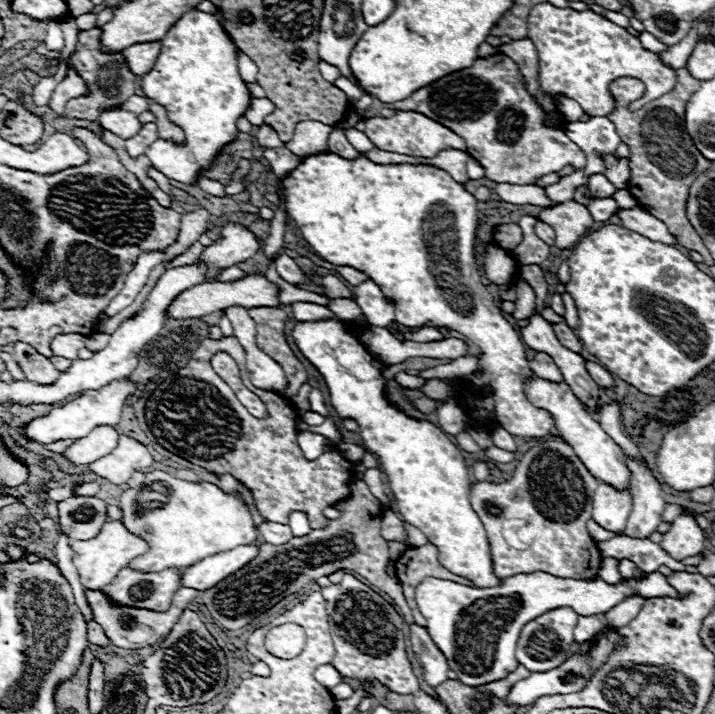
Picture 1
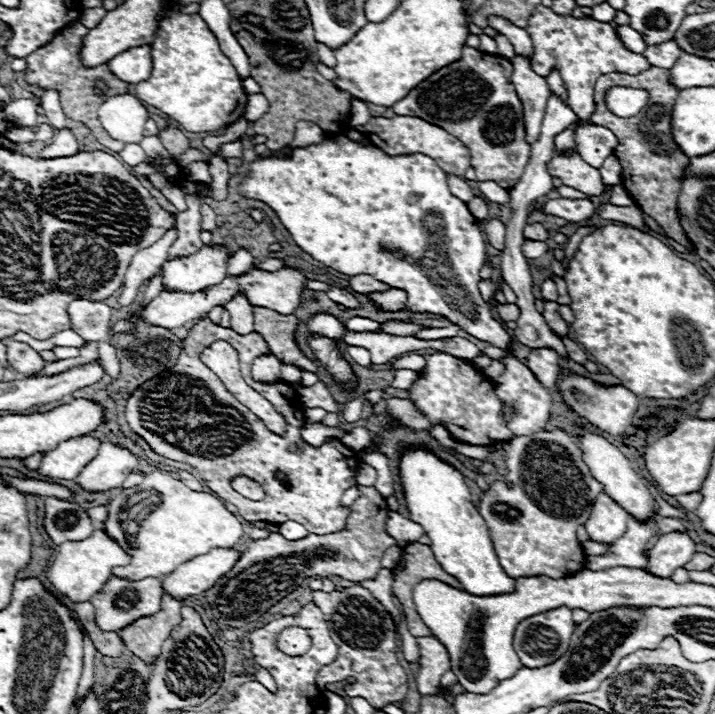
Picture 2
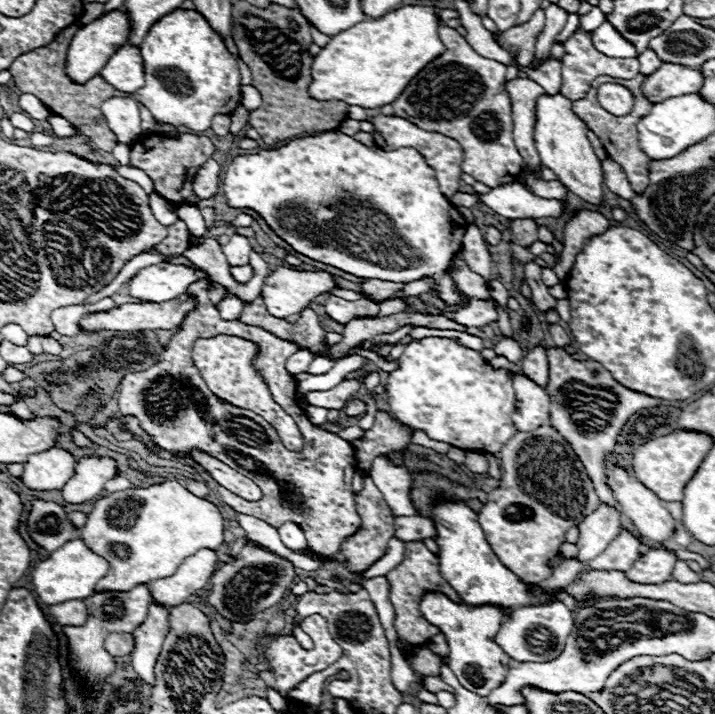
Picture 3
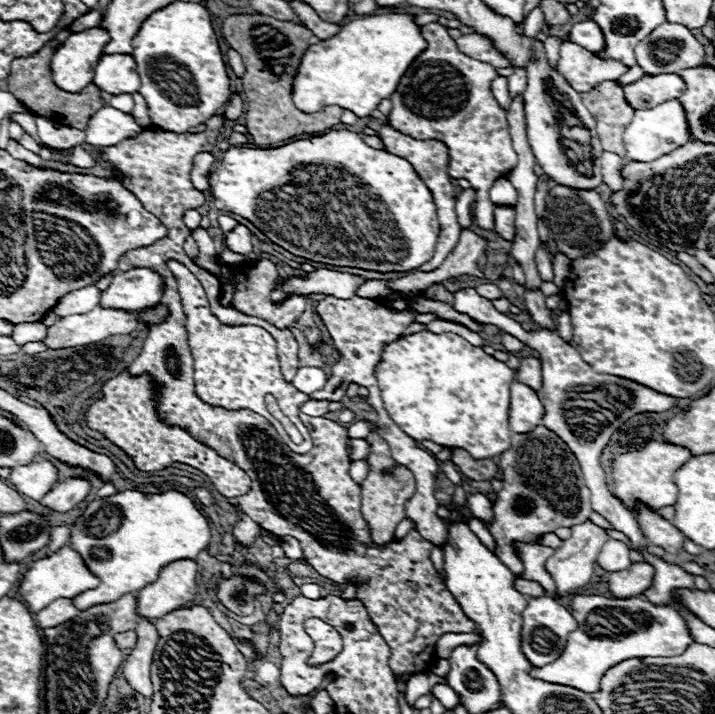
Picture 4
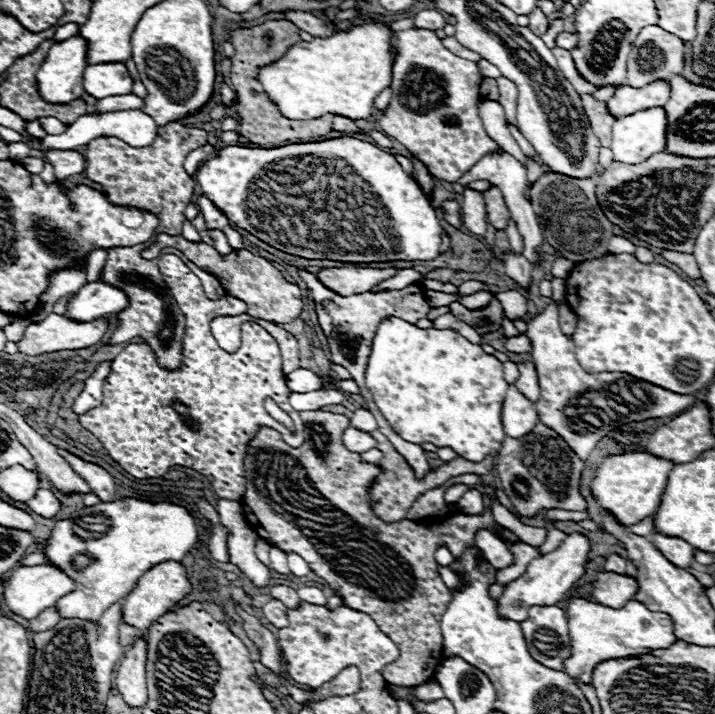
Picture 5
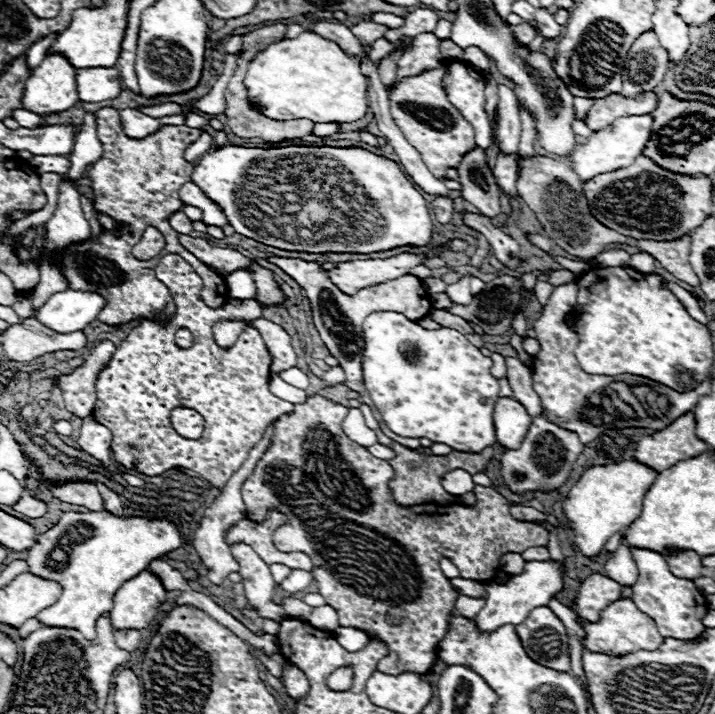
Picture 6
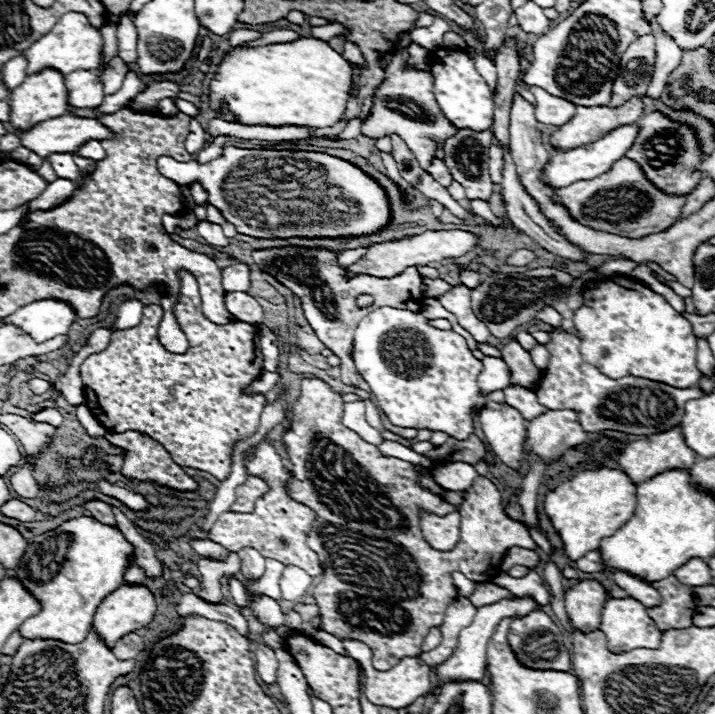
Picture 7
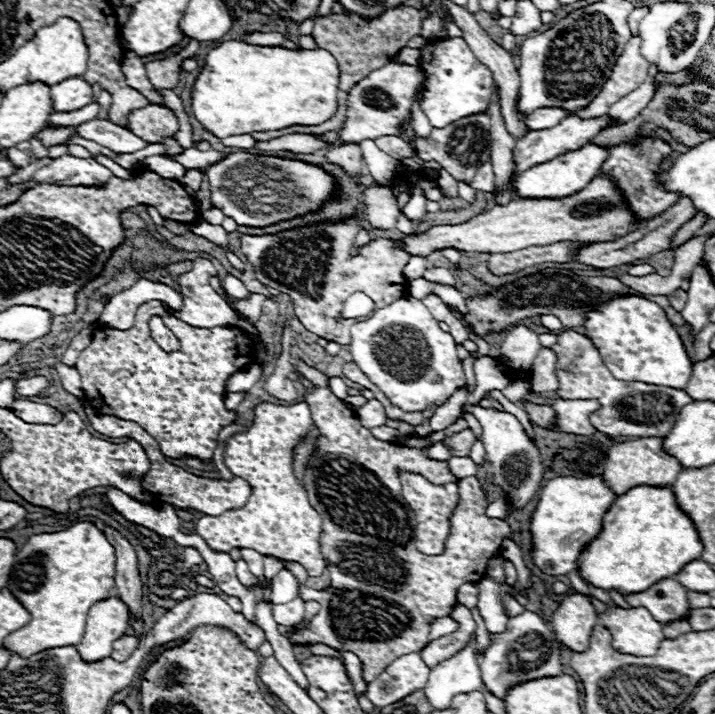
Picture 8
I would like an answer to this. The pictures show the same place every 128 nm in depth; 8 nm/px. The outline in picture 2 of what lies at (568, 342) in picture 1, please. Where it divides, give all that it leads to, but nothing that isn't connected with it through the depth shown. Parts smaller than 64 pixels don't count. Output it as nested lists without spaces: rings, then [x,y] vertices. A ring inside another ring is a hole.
[[[542,298],[542,302],[544,302],[544,320],[548,322],[548,326],[556,332],[556,334],[568,334],[568,324],[560,318],[560,314],[558,314],[558,302],[550,302],[550,300],[544,300]]]

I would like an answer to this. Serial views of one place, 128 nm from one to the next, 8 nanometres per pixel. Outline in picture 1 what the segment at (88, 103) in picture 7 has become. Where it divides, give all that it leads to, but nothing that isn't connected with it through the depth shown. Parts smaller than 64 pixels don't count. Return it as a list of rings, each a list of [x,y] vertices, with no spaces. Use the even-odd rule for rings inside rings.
[[[160,42],[134,44],[134,46],[126,48],[122,54],[124,54],[124,60],[126,60],[128,68],[132,70],[132,74],[142,78],[144,74],[148,74],[152,70],[152,66],[160,54]]]

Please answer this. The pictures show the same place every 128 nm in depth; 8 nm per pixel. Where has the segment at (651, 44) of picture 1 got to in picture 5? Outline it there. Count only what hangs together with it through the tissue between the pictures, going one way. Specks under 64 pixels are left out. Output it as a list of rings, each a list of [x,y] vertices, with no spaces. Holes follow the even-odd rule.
[[[560,32],[560,34],[556,36],[556,46],[558,46],[558,48],[572,50],[572,48],[576,46],[576,42],[578,42],[578,36],[572,34],[572,32]]]

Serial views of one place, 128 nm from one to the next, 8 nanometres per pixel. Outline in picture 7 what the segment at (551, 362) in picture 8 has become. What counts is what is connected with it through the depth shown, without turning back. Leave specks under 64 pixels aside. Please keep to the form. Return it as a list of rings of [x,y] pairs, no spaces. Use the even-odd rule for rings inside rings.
[[[536,344],[534,350],[530,352],[530,356],[532,356],[532,362],[534,362],[534,366],[538,368],[538,372],[544,372],[544,370],[548,368],[550,354],[548,354],[548,350],[546,350],[542,344]]]

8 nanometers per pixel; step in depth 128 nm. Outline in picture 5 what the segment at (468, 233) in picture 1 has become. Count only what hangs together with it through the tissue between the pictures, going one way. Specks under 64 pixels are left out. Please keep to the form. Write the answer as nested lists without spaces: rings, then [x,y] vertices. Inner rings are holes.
[[[358,138],[288,144],[282,148],[226,146],[198,166],[196,182],[226,218],[262,242],[294,256],[338,262],[432,260],[440,252],[442,228],[436,210],[422,196],[392,154]],[[510,386],[504,404],[502,404],[502,428],[504,434],[510,438],[522,438],[532,432],[532,428],[538,424],[536,408],[530,400],[526,400],[516,386]]]

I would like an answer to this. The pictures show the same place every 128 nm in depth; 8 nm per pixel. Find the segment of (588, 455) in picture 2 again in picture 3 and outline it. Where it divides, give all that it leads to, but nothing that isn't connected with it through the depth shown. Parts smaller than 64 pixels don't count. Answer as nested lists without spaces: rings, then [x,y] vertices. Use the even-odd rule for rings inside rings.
[[[612,466],[612,470],[608,472],[608,486],[614,492],[614,498],[618,500],[622,512],[634,522],[634,526],[638,528],[638,532],[642,536],[646,536],[652,542],[668,542],[674,536],[678,524],[670,516],[670,512],[664,508],[662,500],[654,492],[650,492],[646,486],[642,486],[638,480],[628,476],[626,470],[622,470],[618,466]]]

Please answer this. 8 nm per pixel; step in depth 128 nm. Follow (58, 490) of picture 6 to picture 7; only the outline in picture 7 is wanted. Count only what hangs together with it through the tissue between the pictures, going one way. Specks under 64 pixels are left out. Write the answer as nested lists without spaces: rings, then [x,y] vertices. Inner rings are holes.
[[[92,500],[92,502],[88,502],[84,508],[90,510],[92,516],[94,516],[98,522],[104,522],[106,526],[118,526],[116,520],[114,520],[114,512],[112,512],[112,508],[110,508],[108,504],[104,504],[104,502],[100,502],[100,500]]]

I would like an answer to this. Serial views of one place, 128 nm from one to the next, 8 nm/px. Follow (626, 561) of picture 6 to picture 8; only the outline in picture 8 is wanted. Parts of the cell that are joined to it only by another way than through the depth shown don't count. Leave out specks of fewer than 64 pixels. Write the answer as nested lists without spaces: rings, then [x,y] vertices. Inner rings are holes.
[[[666,578],[664,582],[656,582],[656,586],[648,588],[640,594],[626,596],[626,602],[630,606],[642,606],[646,608],[660,624],[684,620],[690,612],[690,602],[686,596],[688,590],[680,586],[674,578]]]

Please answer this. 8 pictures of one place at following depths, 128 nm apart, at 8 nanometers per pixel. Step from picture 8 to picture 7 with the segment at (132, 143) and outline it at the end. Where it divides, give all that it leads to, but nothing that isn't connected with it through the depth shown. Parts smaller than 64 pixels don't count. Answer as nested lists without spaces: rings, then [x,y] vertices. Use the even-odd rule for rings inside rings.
[[[70,116],[44,120],[28,132],[18,134],[22,146],[42,158],[56,152],[76,152],[88,140],[108,140],[112,136],[112,130],[98,120],[76,118],[74,122],[70,122]]]

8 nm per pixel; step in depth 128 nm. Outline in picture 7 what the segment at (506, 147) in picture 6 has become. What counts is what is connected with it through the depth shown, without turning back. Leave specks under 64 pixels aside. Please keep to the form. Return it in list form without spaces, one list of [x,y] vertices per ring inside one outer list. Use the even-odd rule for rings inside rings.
[[[496,144],[490,148],[488,170],[490,170],[490,180],[494,184],[500,184],[500,180],[502,180],[502,150]]]

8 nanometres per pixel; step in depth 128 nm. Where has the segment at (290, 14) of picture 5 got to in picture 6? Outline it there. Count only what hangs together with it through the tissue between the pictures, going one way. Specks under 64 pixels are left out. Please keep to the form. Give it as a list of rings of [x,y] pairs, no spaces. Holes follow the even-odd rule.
[[[316,20],[310,26],[312,32],[336,42],[348,56],[360,56],[364,46],[356,40],[356,36],[340,22],[328,22],[328,20]]]

